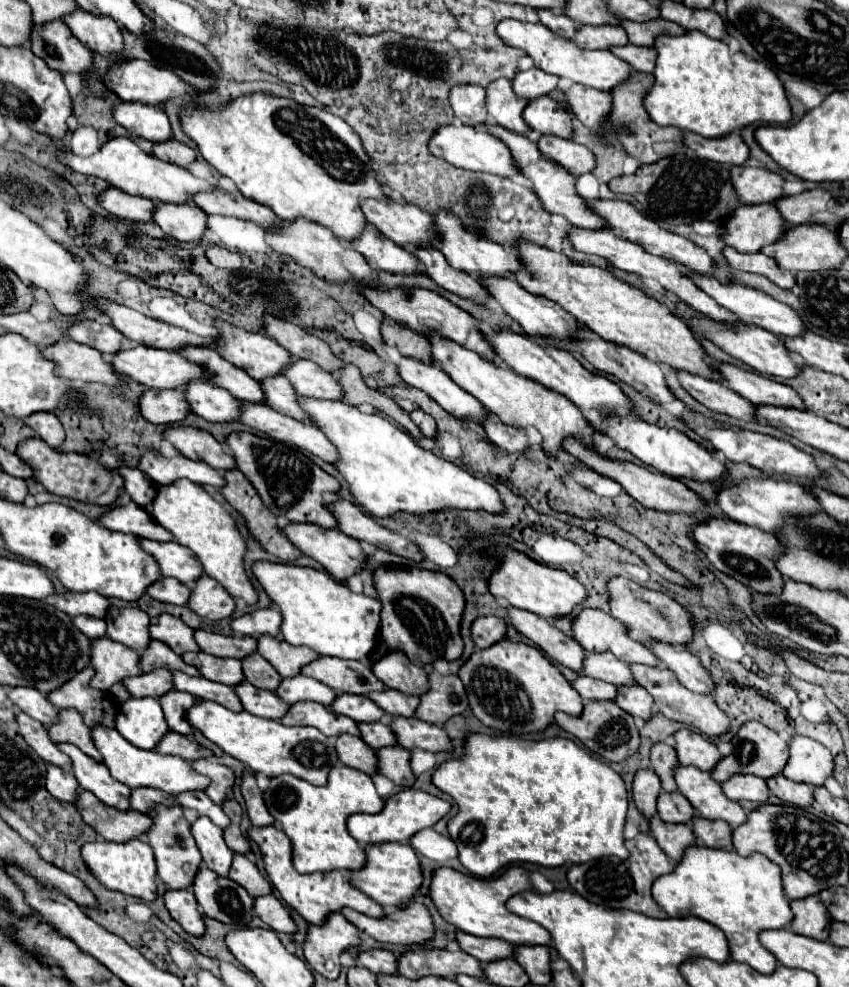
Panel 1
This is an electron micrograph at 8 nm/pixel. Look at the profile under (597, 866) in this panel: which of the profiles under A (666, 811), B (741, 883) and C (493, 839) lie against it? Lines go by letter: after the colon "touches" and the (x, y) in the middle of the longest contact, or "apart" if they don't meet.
A: apart
B: touches (652, 894)
C: touches (606, 856)

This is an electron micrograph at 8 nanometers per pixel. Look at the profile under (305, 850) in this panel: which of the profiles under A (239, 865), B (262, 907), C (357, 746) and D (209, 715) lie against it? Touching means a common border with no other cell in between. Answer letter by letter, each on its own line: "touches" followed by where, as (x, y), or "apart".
A: apart
B: apart
C: touches (355, 769)
D: touches (305, 779)

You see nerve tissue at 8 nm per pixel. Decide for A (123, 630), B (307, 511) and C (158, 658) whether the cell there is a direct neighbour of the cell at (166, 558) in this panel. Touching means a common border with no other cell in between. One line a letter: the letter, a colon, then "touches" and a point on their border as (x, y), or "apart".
A: apart
B: apart
C: apart

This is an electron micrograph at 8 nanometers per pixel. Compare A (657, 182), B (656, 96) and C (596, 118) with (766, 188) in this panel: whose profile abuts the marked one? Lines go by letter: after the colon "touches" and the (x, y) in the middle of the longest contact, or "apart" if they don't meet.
A: touches (734, 186)
B: apart
C: apart

